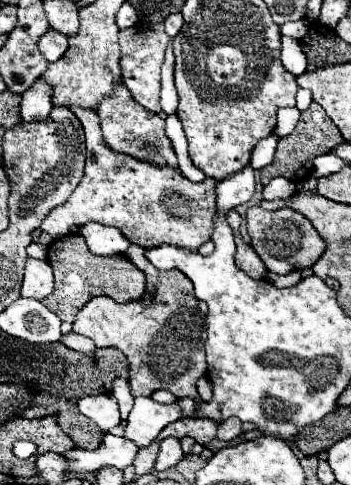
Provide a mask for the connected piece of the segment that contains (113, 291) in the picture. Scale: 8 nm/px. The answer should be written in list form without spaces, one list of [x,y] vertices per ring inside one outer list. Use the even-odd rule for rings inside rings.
[[[70,233],[64,239],[56,239],[48,247],[48,261],[54,269],[56,287],[54,291],[42,301],[52,313],[56,313],[62,321],[72,323],[76,319],[76,313],[98,295],[108,295],[118,303],[126,301],[138,301],[144,293],[144,273],[136,269],[124,255],[110,255],[110,257],[98,257],[88,251],[86,241],[80,235]]]

